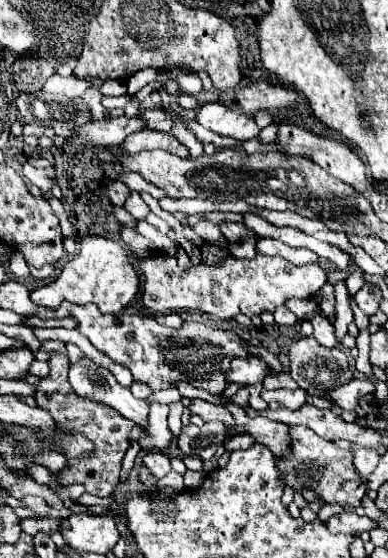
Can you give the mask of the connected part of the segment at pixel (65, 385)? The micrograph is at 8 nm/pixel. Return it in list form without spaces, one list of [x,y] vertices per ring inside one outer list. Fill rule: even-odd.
[[[53,353],[49,359],[49,367],[51,367],[49,377],[41,379],[41,383],[35,385],[37,387],[35,399],[39,407],[47,409],[55,421],[61,421],[61,425],[65,425],[65,429],[73,429],[75,433],[85,433],[95,443],[95,449],[97,449],[97,453],[93,453],[93,457],[85,457],[85,461],[69,461],[69,469],[65,469],[65,473],[57,473],[57,477],[61,479],[63,485],[81,483],[85,485],[87,493],[97,497],[109,497],[119,483],[121,461],[129,447],[127,435],[133,429],[133,421],[125,419],[121,413],[117,413],[115,409],[99,401],[79,397],[69,385],[69,379],[67,379],[69,361],[63,353]]]

